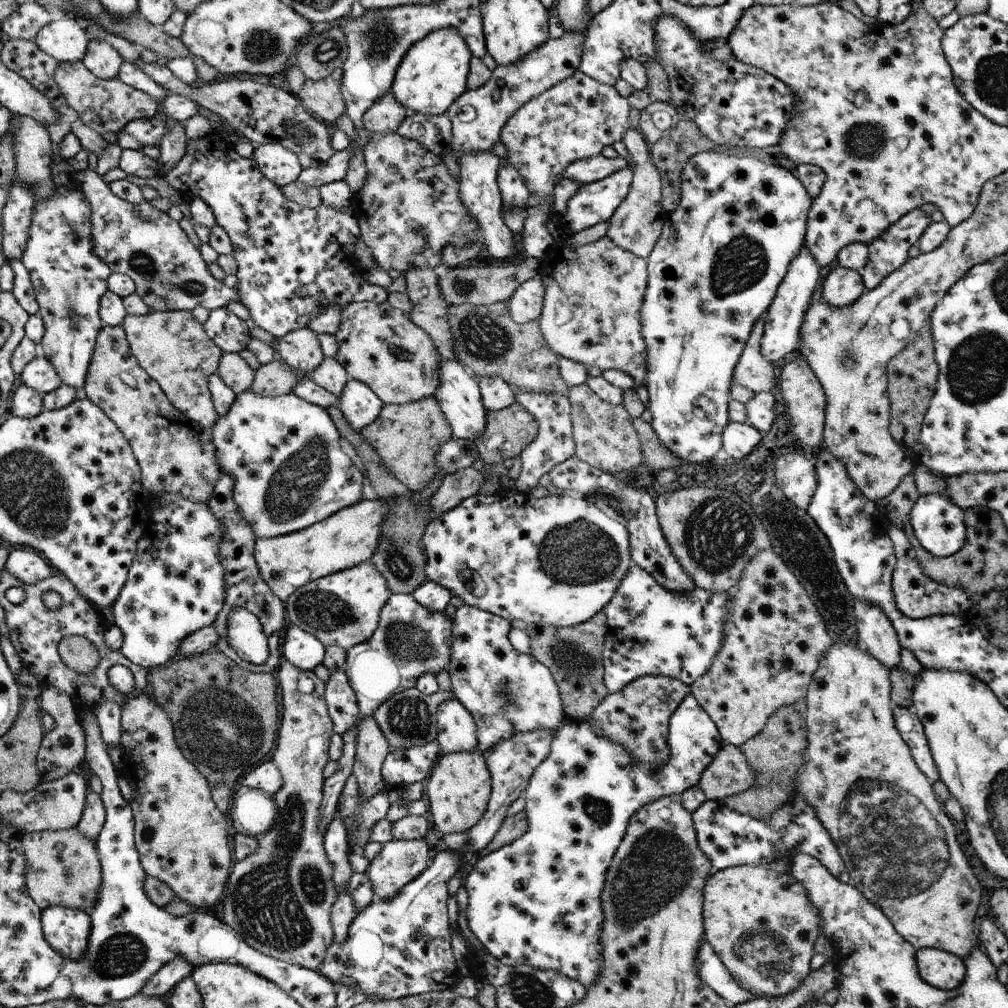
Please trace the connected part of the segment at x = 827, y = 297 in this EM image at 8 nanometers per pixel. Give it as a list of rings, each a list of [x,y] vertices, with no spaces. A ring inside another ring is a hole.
[[[839,266],[825,278],[821,296],[830,306],[842,308],[856,302],[864,292],[861,273]]]

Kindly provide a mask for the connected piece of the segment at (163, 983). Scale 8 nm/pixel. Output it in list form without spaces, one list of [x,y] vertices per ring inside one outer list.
[[[179,957],[168,963],[168,966],[160,969],[140,993],[147,997],[164,998],[178,984],[191,974],[194,967],[183,957]]]

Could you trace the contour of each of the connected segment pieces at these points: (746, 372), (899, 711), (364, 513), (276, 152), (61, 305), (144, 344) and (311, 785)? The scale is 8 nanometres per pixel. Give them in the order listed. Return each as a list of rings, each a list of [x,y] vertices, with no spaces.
[[[765,314],[753,326],[731,380],[732,384],[749,388],[755,393],[769,393],[779,382],[774,373],[773,364],[769,363],[761,353],[764,323]]]
[[[894,706],[895,727],[910,747],[912,758],[918,768],[932,783],[941,780],[936,768],[922,722],[913,709]]]
[[[364,499],[358,505],[339,510],[307,529],[269,539],[256,538],[255,561],[264,582],[279,599],[287,602],[292,593],[309,582],[370,560],[377,551],[388,507],[391,507],[391,502]]]
[[[264,143],[254,152],[254,159],[259,163],[259,170],[267,176],[276,187],[283,187],[299,178],[302,162],[299,156],[284,148],[280,143]]]
[[[76,184],[57,187],[54,197],[33,206],[29,239],[21,256],[24,266],[32,274],[35,293],[38,295],[39,310],[45,331],[40,344],[40,353],[59,371],[63,384],[73,386],[84,396],[84,381],[98,343],[100,329],[104,322],[99,314],[102,296],[106,293],[108,280],[112,274],[111,267],[96,254],[94,235],[91,233],[91,203]]]
[[[150,310],[145,315],[127,314],[121,325],[139,365],[159,382],[164,394],[192,422],[210,430],[219,420],[211,397],[210,378],[219,369],[223,352],[210,340],[203,324],[194,319],[191,311]]]
[[[284,661],[280,666],[280,670],[276,671],[279,674],[279,683],[281,690],[281,704],[283,708],[282,729],[279,730],[278,745],[276,750],[273,750],[271,756],[272,760],[279,767],[283,775],[283,788],[274,795],[274,802],[277,804],[277,813],[275,816],[275,823],[271,826],[270,830],[263,835],[258,835],[256,840],[259,847],[252,855],[247,856],[244,860],[236,861],[234,870],[231,873],[231,878],[228,881],[227,893],[224,895],[224,916],[223,921],[228,926],[232,927],[252,948],[259,950],[262,954],[269,957],[280,959],[281,961],[290,963],[291,965],[298,965],[307,969],[319,969],[325,964],[327,950],[334,942],[334,926],[332,924],[332,908],[338,898],[337,890],[335,889],[334,879],[332,878],[332,865],[328,860],[327,853],[323,847],[324,835],[319,830],[319,806],[323,800],[323,786],[326,784],[326,779],[323,775],[323,770],[330,757],[330,744],[331,738],[335,733],[334,722],[330,715],[330,710],[326,701],[326,683],[314,671],[305,671],[296,668],[292,663]]]

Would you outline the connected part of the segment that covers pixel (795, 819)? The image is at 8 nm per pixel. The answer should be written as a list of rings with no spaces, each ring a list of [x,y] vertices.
[[[793,796],[766,821],[743,815],[721,801],[706,801],[692,814],[697,845],[711,862],[711,874],[735,866],[766,865],[776,859],[790,862],[796,853],[806,853],[819,860],[834,878],[849,882],[849,872],[828,831],[813,812],[813,808],[798,796]]]

